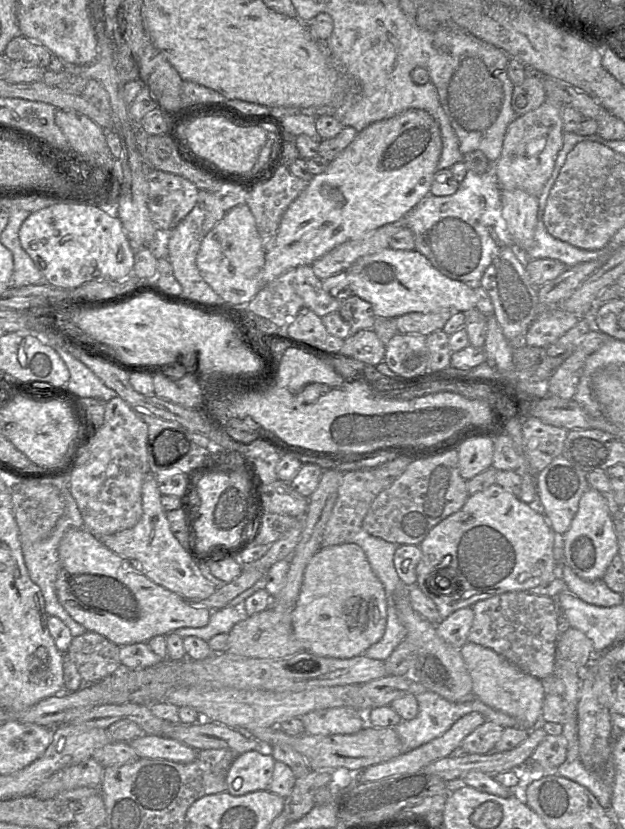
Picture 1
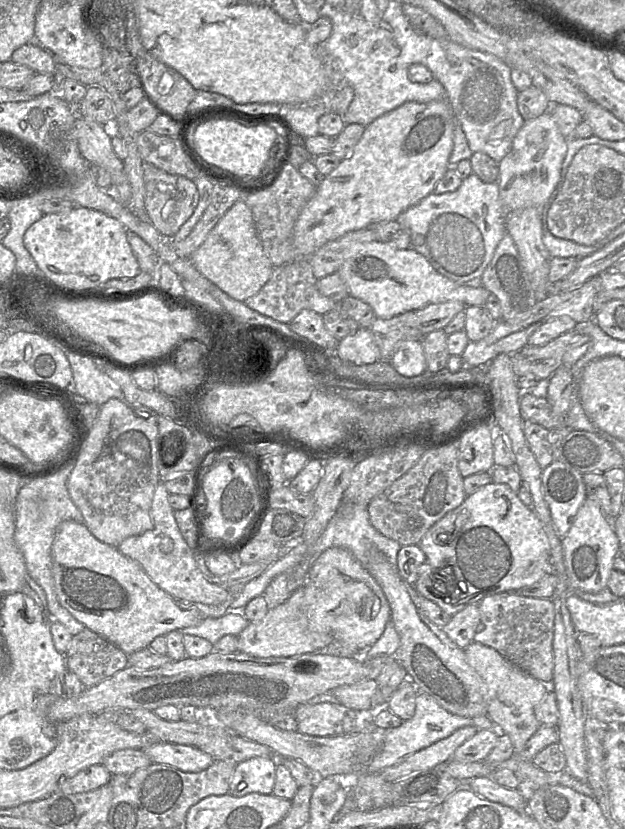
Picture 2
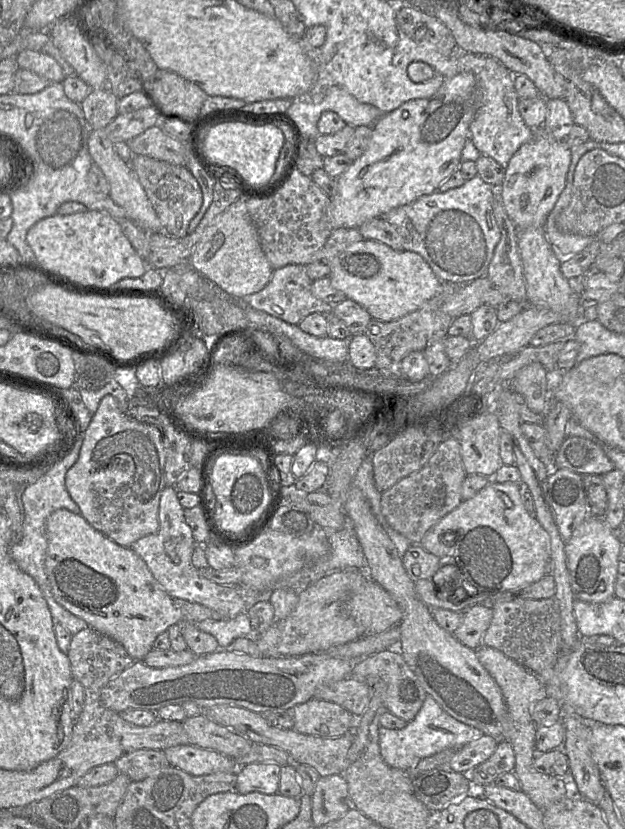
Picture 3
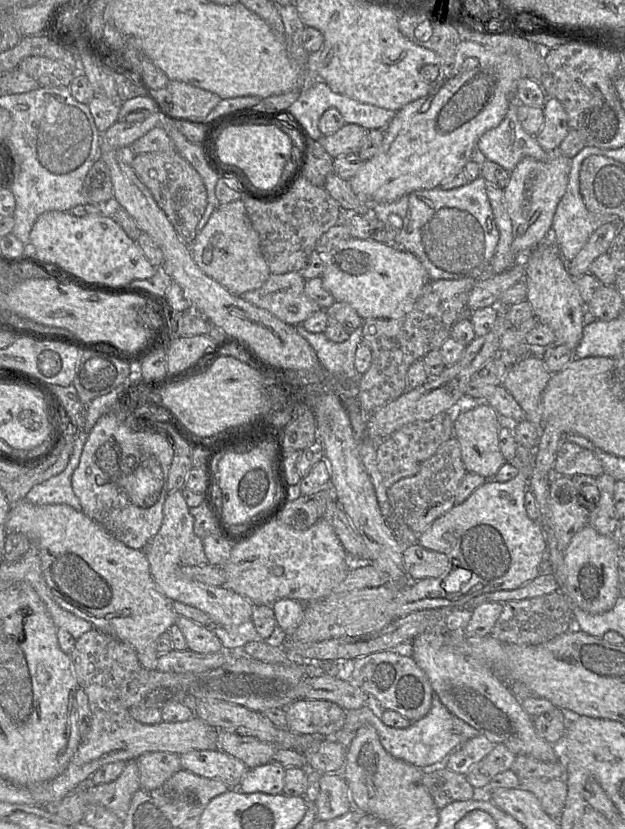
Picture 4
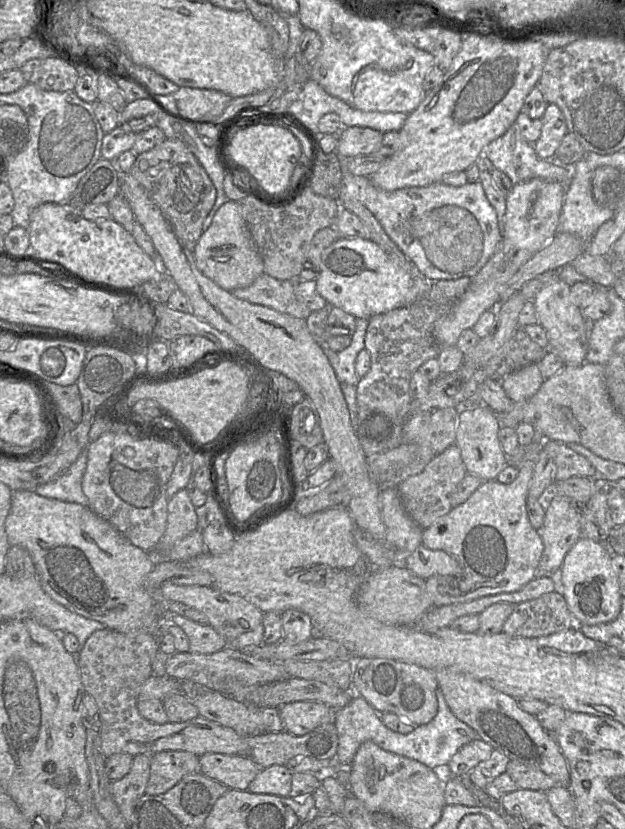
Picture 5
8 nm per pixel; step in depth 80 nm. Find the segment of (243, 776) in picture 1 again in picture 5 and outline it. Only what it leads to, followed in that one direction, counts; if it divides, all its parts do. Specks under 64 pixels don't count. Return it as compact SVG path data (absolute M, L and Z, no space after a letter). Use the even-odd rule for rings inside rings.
M271 765L260 769L247 791L259 794L289 796L292 773L285 765Z

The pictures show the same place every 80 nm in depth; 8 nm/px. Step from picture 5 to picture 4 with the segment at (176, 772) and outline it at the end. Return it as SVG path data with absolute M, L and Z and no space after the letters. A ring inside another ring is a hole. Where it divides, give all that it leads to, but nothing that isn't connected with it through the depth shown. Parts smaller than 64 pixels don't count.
M146 752L135 759L139 769L140 788L154 790L182 769L178 754Z

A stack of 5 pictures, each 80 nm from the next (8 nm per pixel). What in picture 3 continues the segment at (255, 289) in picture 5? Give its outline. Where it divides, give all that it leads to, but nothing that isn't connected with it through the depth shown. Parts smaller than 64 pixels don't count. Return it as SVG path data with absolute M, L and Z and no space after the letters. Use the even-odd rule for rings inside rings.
M291 264L275 269L268 284L259 292L244 296L242 302L252 308L264 311L289 324L298 325L304 318L312 313L324 315L332 314L333 305L316 298L312 294L313 280L309 278L306 265Z

